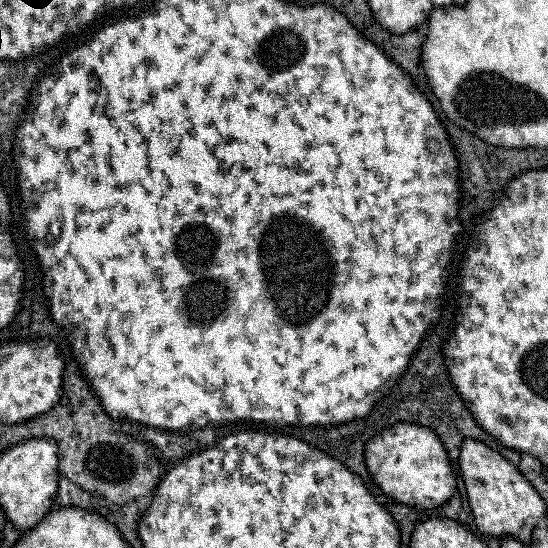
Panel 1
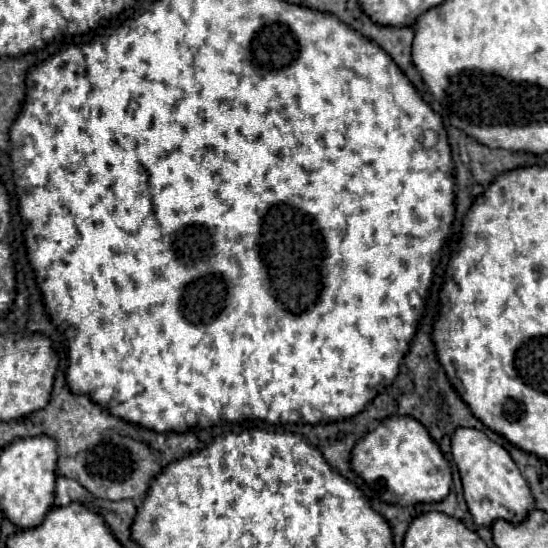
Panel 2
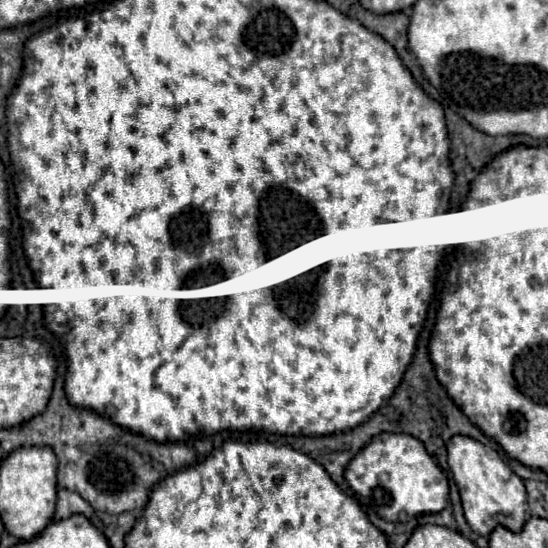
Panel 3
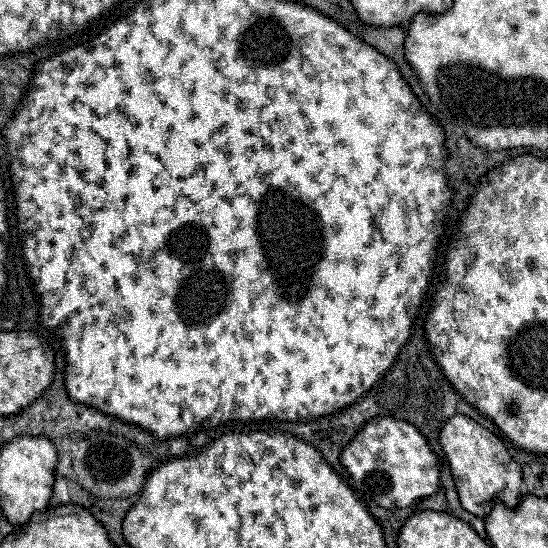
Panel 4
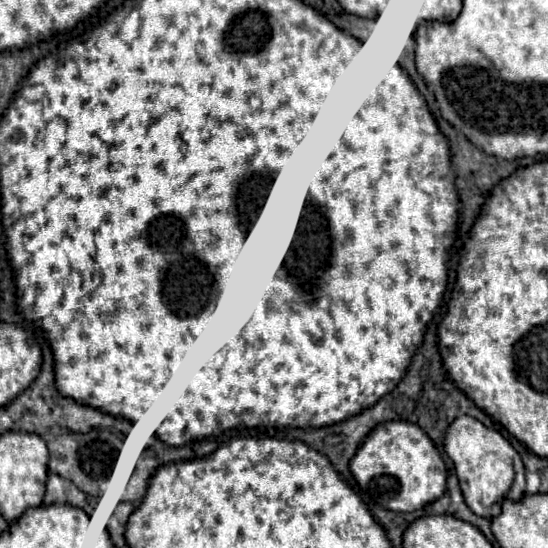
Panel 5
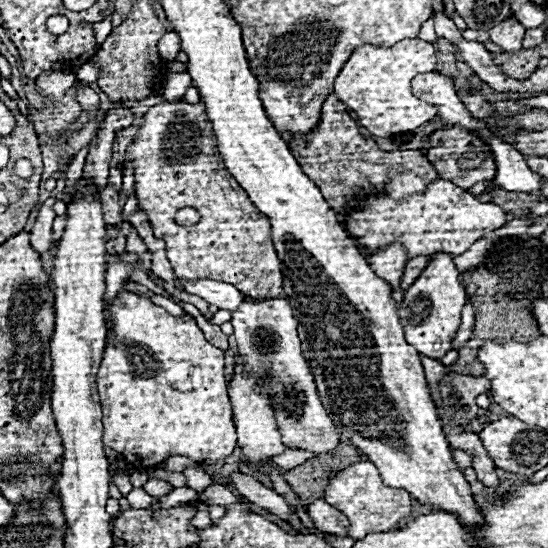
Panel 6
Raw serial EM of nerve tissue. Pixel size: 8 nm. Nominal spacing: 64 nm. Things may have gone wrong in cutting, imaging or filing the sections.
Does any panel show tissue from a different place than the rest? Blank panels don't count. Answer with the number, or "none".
6

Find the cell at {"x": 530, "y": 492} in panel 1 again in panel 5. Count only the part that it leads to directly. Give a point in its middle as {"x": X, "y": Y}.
{"x": 490, "y": 471}

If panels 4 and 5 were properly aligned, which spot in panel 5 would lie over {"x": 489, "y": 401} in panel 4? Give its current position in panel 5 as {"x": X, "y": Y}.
{"x": 498, "y": 406}

